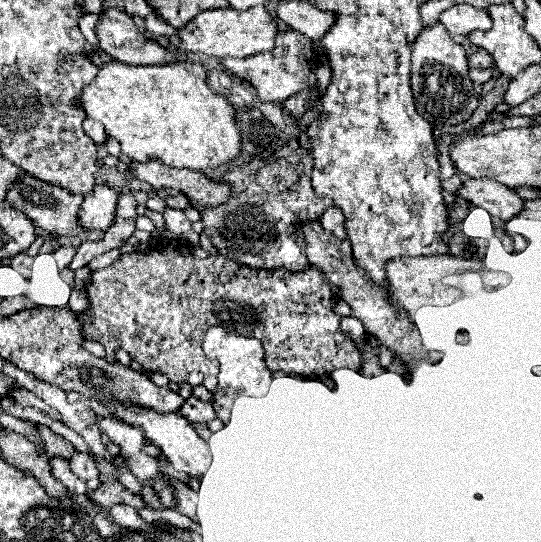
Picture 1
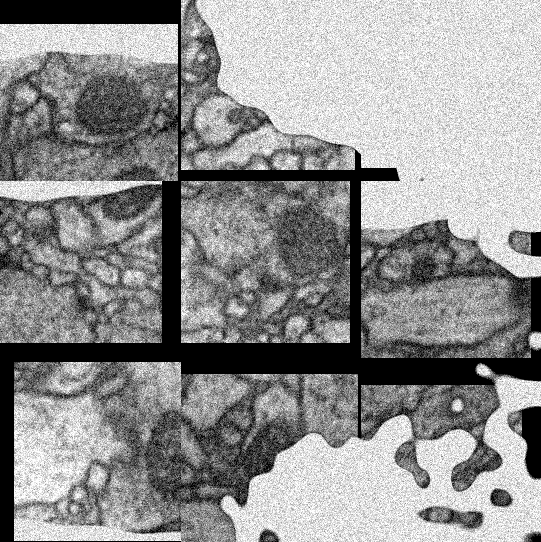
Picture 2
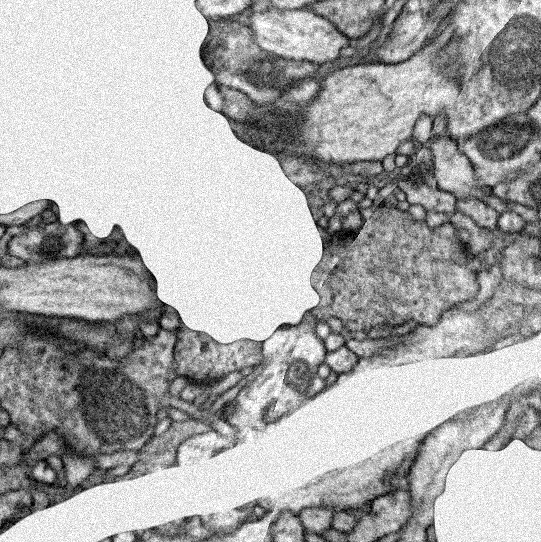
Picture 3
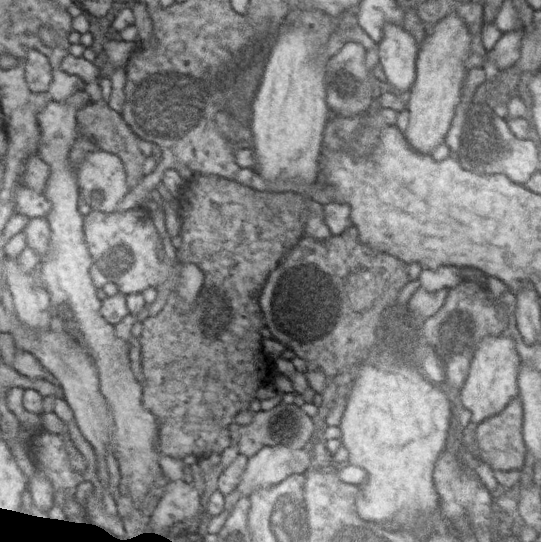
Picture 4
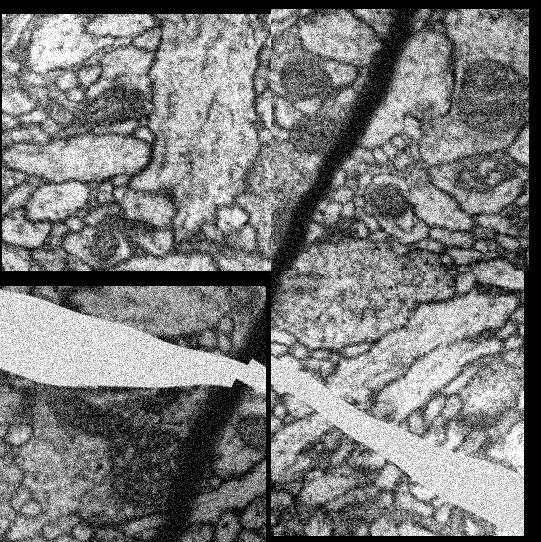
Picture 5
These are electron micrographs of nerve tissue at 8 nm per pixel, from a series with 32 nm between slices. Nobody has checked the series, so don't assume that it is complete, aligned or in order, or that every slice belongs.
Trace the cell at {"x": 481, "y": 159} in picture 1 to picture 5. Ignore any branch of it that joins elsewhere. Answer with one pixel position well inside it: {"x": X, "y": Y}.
{"x": 88, "y": 158}

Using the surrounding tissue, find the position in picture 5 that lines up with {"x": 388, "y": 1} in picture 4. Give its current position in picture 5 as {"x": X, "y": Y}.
{"x": 9, "y": 220}

